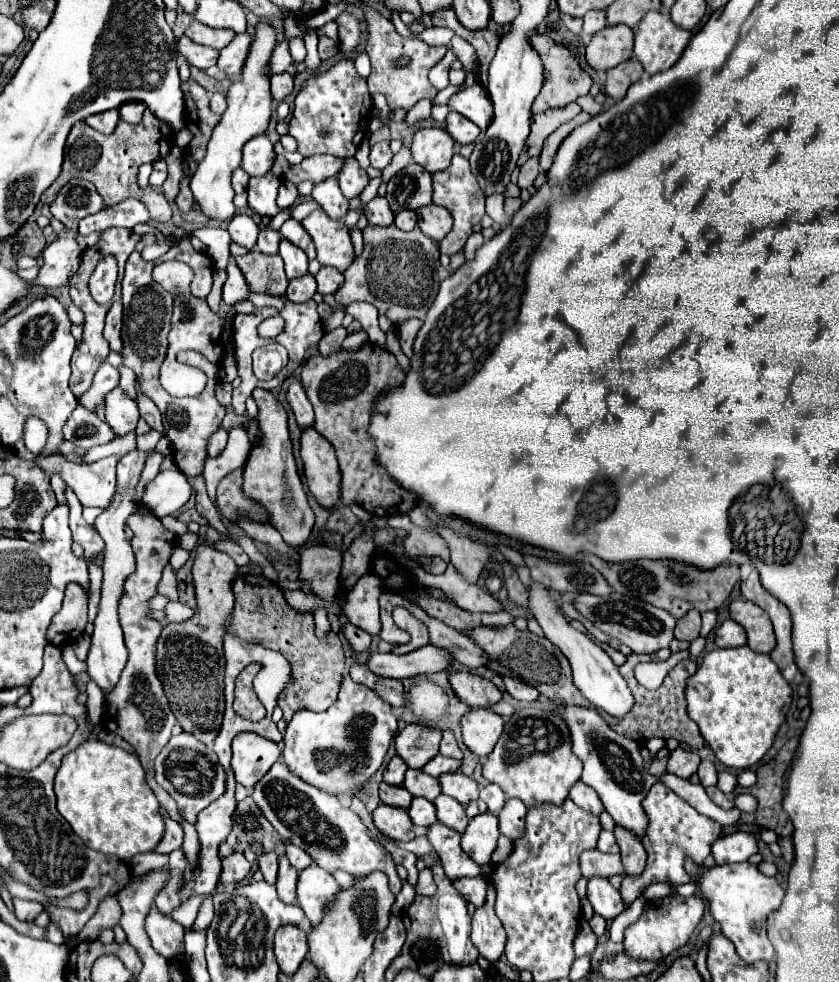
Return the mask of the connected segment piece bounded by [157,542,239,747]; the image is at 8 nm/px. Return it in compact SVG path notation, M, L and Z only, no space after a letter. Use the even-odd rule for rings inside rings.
M203 542L195 548L191 573L197 611L185 623L163 627L161 639L157 641L157 671L165 695L169 699L169 705L183 731L195 735L201 743L209 747L215 741L223 721L225 709L223 637L235 602L231 583L239 575L239 571L229 555L217 551L211 543Z

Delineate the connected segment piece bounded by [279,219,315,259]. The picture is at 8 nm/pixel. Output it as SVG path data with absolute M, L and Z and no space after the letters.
M287 219L287 221L283 223L283 227L279 229L279 233L281 233L285 239L289 239L293 245L301 247L301 249L307 253L309 259L315 259L315 245L313 245L309 233L305 231L305 227L303 227L299 221Z

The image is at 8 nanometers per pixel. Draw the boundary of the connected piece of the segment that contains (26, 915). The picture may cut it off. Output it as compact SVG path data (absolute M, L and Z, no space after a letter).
M13 899L13 903L15 903L15 915L19 921L33 921L43 911L43 905L37 901Z

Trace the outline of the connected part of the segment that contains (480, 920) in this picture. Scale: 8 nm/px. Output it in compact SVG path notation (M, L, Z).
M487 887L485 905L473 913L471 941L479 949L479 953L491 963L495 963L503 955L507 933L495 915L495 891L493 891L493 887Z

